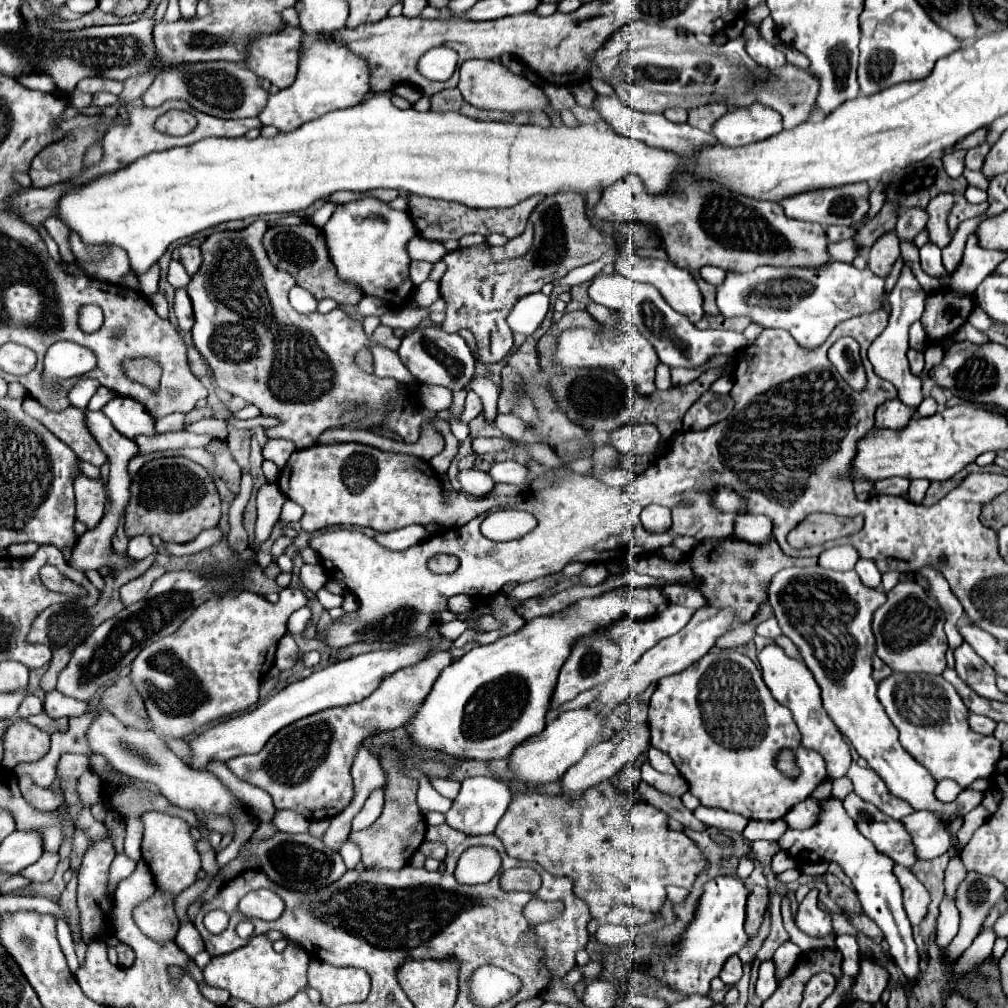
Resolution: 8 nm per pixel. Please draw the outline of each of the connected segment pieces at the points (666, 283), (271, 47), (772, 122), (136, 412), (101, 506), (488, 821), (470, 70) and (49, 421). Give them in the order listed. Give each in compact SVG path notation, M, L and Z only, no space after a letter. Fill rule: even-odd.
M627 246L619 252L619 260L617 264L619 266L619 272L631 280L637 280L637 282L649 282L653 284L661 294L663 298L669 302L669 306L673 306L679 314L687 316L691 324L697 324L703 316L705 316L705 310L703 310L703 294L697 286L697 282L693 280L693 276L673 264L669 264L669 260L657 260L657 258L639 258L633 254L633 248Z
M287 24L273 34L259 34L257 40L247 46L245 66L279 88L291 86L297 74L299 40L301 30Z
M757 102L749 108L737 108L735 112L729 112L713 126L713 134L725 146L751 144L777 132L781 132L781 114Z
M117 396L109 404L103 406L103 414L111 420L115 430L127 438L137 438L141 434L145 436L159 434L155 430L155 422L151 420L151 416L135 400Z
M85 474L75 476L75 498L77 498L77 520L89 530L95 528L105 514L107 490L101 478L89 478Z
M491 776L465 778L461 782L461 790L459 790L457 798L453 800L453 806L449 808L445 818L451 828L465 832L467 836L485 836L485 834L493 834L493 830L499 824L501 816L505 814L509 802L511 802L511 792L503 780L497 780Z
M467 60L461 64L461 78L457 86L463 98L485 110L503 110L503 112L523 112L523 110L543 110L547 106L547 96L539 86L529 82L525 76L513 74L497 60Z
M33 398L23 400L23 410L39 420L51 434L55 434L61 442L65 442L81 460L91 462L93 466L103 466L107 460L105 452L99 448L99 444L89 436L89 430L85 428L85 412L69 406L63 412L49 412Z

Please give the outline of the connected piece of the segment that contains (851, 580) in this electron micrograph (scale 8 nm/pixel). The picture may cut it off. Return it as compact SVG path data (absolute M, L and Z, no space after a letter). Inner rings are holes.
M815 564L803 568L793 566L777 572L767 594L781 632L799 648L803 662L813 672L821 688L823 708L839 732L855 746L859 756L867 760L869 768L885 780L893 796L907 800L915 810L939 812L945 820L953 814L967 814L983 802L985 792L971 788L963 790L959 800L951 804L935 800L933 776L929 776L929 772L901 748L897 728L887 718L875 696L877 682L871 678L875 636L871 632L871 620L873 612L885 602L885 592L881 588L865 586L855 570L835 572Z

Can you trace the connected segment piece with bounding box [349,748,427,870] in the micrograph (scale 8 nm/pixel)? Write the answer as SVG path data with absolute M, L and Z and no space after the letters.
M383 748L381 766L385 768L389 780L385 784L385 808L381 816L365 830L351 832L349 840L361 848L361 860L365 868L385 868L385 870L399 870L409 864L411 856L417 852L421 842L425 840L427 824L425 816L415 802L419 782L415 778L407 778L399 772L399 760L395 750Z

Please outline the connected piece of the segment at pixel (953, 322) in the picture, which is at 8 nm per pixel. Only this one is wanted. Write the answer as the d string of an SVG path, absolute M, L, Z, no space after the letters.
M945 290L939 294L929 296L929 304L921 316L921 324L927 332L931 344L941 342L939 336L951 336L961 324L967 322L967 316L973 310L971 296L955 296L953 292Z

